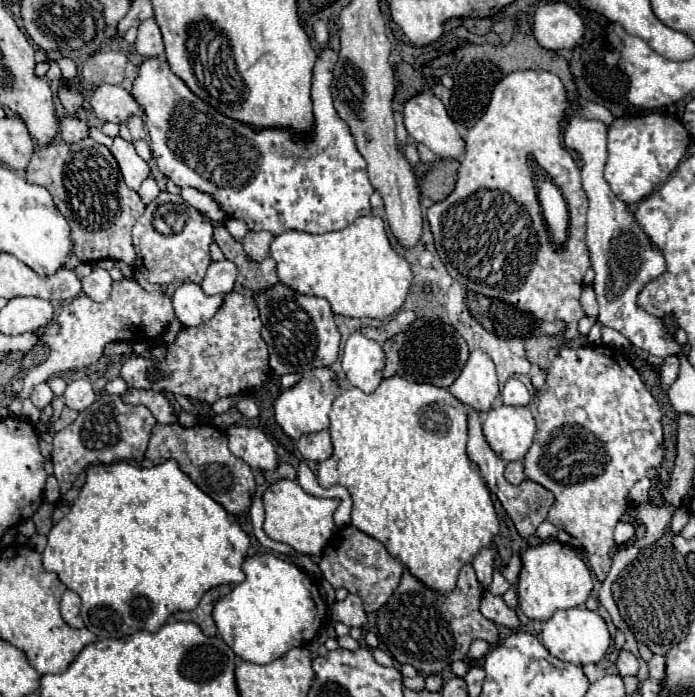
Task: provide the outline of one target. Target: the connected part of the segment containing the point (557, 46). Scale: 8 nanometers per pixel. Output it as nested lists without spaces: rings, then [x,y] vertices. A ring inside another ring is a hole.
[[[565,2],[543,4],[533,16],[533,36],[547,50],[567,50],[581,42],[583,20]]]

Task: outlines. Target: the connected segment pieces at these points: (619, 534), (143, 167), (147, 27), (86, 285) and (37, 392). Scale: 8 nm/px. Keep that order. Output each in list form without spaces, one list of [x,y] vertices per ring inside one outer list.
[[[619,522],[615,528],[615,542],[621,546],[633,538],[633,526],[629,522]]]
[[[115,138],[113,146],[111,146],[111,154],[115,156],[119,170],[125,178],[125,184],[131,190],[139,190],[141,182],[151,174],[151,168],[147,166],[147,162],[135,152],[135,146],[131,142],[125,142],[123,138]]]
[[[153,18],[143,20],[139,24],[139,32],[137,32],[137,40],[135,40],[135,50],[143,56],[143,58],[161,58],[163,52],[163,36],[161,30],[157,26],[157,22]]]
[[[95,268],[93,274],[83,278],[83,292],[95,300],[95,302],[105,302],[111,296],[111,276],[103,268]]]
[[[43,382],[43,384],[39,384],[35,390],[33,390],[33,394],[31,394],[31,402],[39,408],[39,410],[43,410],[47,404],[51,404],[51,400],[53,400],[53,390],[49,388],[49,384],[47,382]]]

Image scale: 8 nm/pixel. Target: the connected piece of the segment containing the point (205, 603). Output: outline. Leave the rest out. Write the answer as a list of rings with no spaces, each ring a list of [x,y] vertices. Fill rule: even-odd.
[[[231,586],[211,588],[211,590],[201,598],[201,602],[199,602],[199,606],[197,606],[195,610],[191,610],[191,612],[175,612],[173,618],[175,618],[175,620],[193,622],[193,624],[197,624],[197,626],[201,628],[201,632],[203,632],[205,636],[215,636],[217,628],[215,628],[215,622],[213,622],[213,618],[211,618],[211,610],[213,610],[215,602],[217,602],[221,596],[225,596],[229,590],[231,590]]]

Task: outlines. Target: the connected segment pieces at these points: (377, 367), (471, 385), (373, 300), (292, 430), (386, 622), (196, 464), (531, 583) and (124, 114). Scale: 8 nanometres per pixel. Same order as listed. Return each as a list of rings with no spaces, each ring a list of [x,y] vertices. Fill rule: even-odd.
[[[353,332],[345,342],[341,364],[347,380],[355,388],[371,394],[383,380],[385,354],[375,340]]]
[[[473,350],[465,368],[449,386],[449,392],[465,406],[477,412],[489,412],[499,396],[499,384],[491,358],[481,350]]]
[[[379,216],[357,218],[345,230],[321,236],[295,230],[283,232],[271,242],[269,256],[277,262],[279,280],[287,288],[305,296],[325,298],[333,314],[347,318],[385,320],[399,312],[413,278],[409,264],[391,248]]]
[[[317,368],[315,372],[305,372],[303,380],[295,384],[291,390],[287,390],[285,394],[281,394],[279,400],[275,402],[275,420],[281,426],[281,430],[293,440],[299,440],[301,434],[327,430],[329,410],[337,392],[339,392],[339,386],[337,386],[335,374],[329,368]]]
[[[465,564],[461,568],[457,578],[457,588],[443,596],[425,588],[417,578],[413,578],[405,570],[399,588],[393,592],[387,604],[377,612],[379,636],[399,664],[411,664],[423,676],[441,674],[443,668],[449,666],[449,654],[451,654],[451,662],[463,660],[473,640],[481,638],[487,640],[491,646],[497,644],[495,624],[479,612],[481,596],[483,596],[483,588],[479,586],[471,564]]]
[[[155,424],[145,458],[149,458],[153,464],[163,464],[165,460],[173,458],[205,494],[209,494],[233,516],[247,514],[251,508],[251,498],[255,492],[253,472],[243,460],[229,452],[227,434],[211,424],[195,424],[193,428],[183,428],[179,424]]]
[[[557,540],[555,542],[543,542],[539,546],[529,546],[521,554],[521,562],[523,562],[523,568],[521,568],[519,580],[517,580],[519,606],[533,620],[543,622],[555,610],[581,606],[593,590],[591,572],[583,564],[583,560],[577,556],[577,550],[573,546],[561,544]]]
[[[113,84],[97,86],[89,98],[89,104],[101,122],[121,124],[129,116],[139,114],[137,100],[125,88]]]

